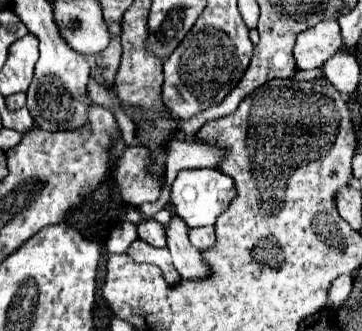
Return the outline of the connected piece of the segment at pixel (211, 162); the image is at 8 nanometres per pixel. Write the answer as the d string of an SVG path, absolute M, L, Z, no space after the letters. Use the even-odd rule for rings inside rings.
M177 138L171 140L169 150L167 150L166 177L161 194L155 202L143 203L139 206L142 215L151 216L166 208L170 202L171 185L179 170L183 170L183 168L215 168L221 158L223 158L223 152L217 148L211 148L207 144L181 142Z

